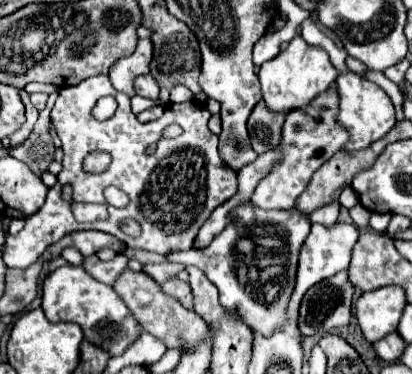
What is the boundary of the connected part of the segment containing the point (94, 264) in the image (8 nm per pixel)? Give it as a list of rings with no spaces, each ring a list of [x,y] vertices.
[[[116,254],[116,258],[108,260],[108,262],[98,260],[96,256],[84,258],[84,270],[108,286],[112,286],[112,282],[116,282],[116,278],[120,276],[120,270],[124,270],[126,266],[128,266],[128,258],[124,254]]]

